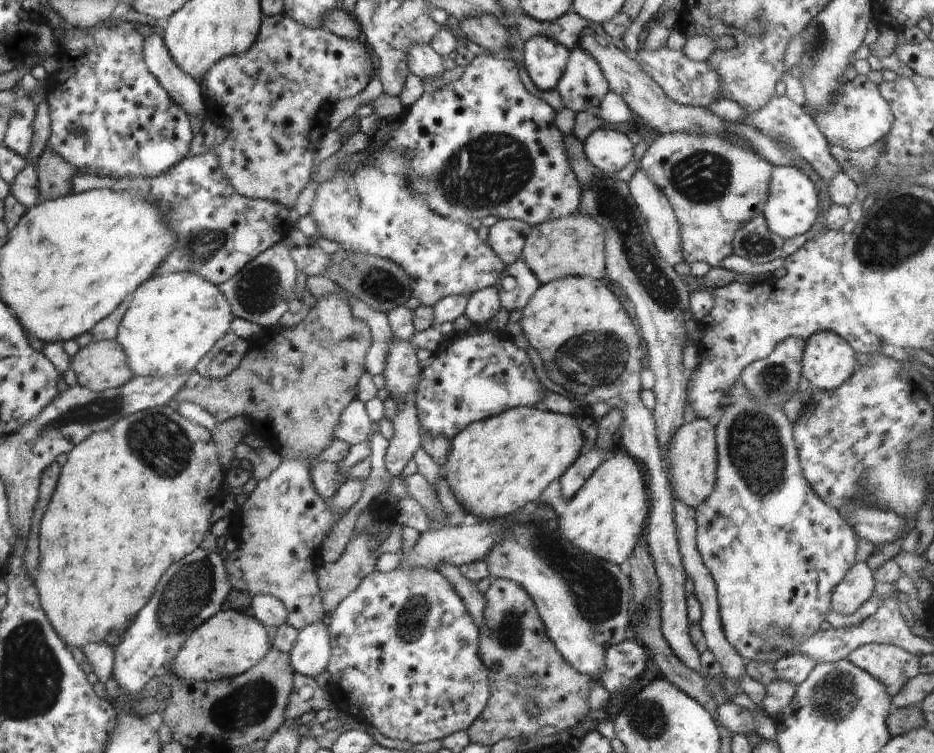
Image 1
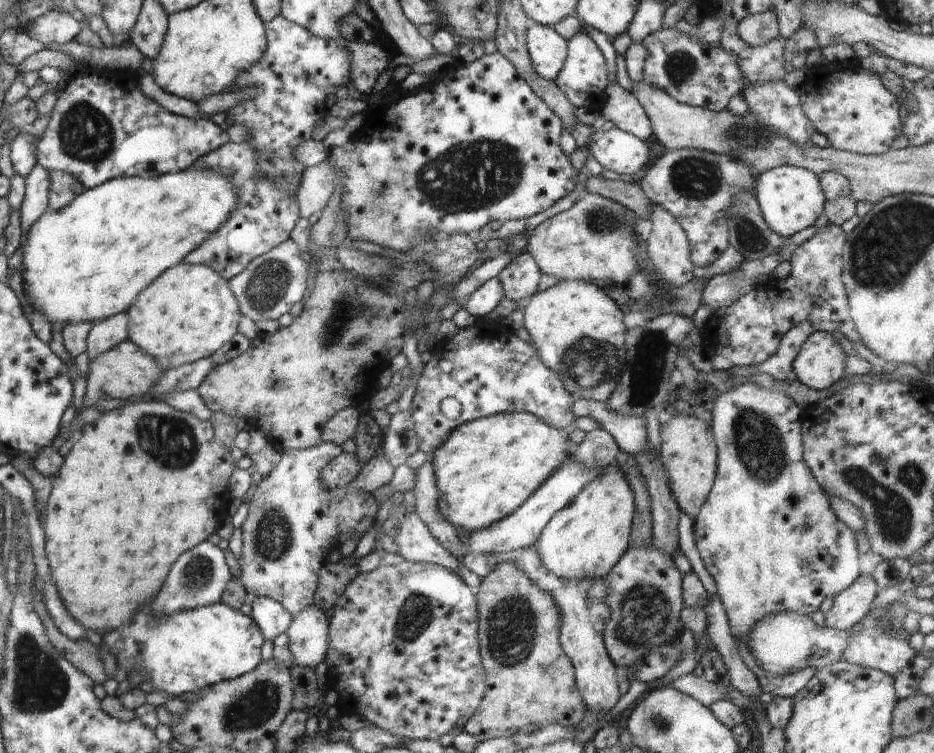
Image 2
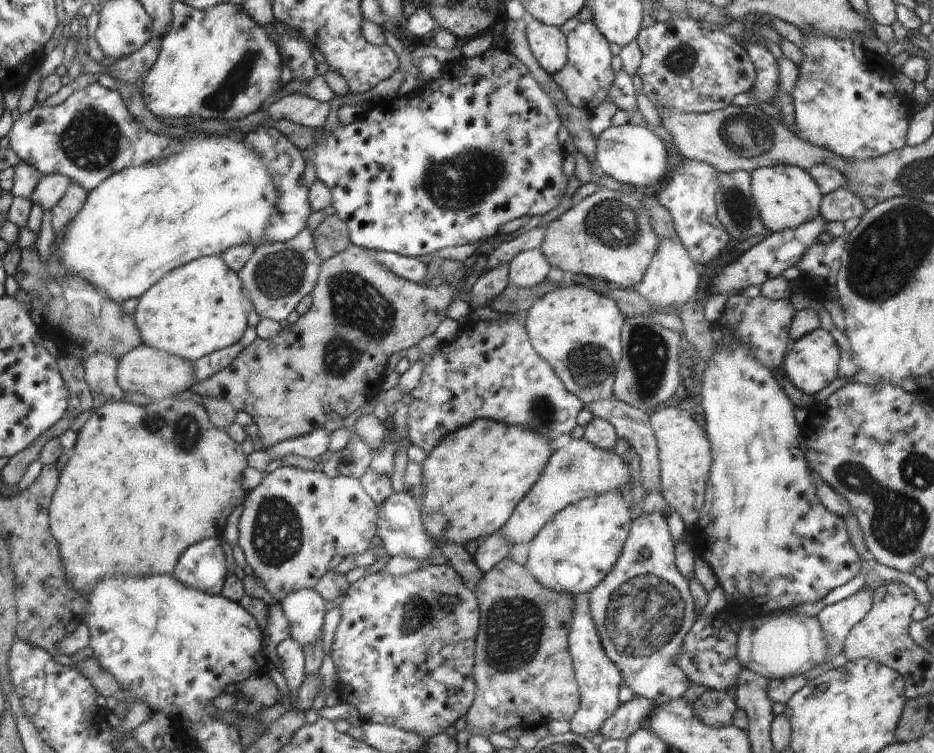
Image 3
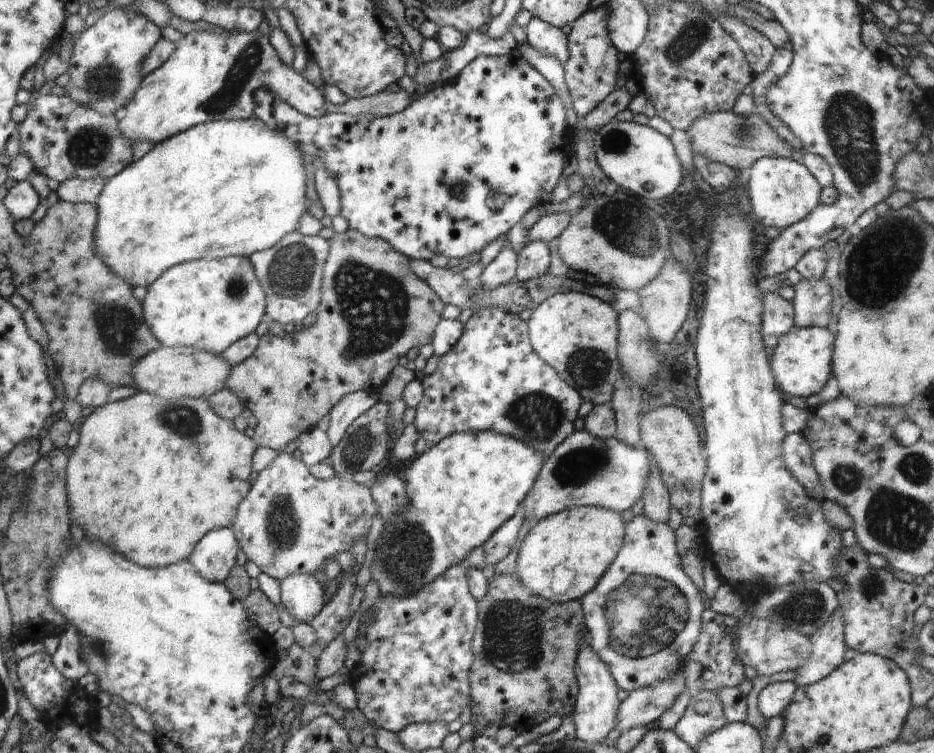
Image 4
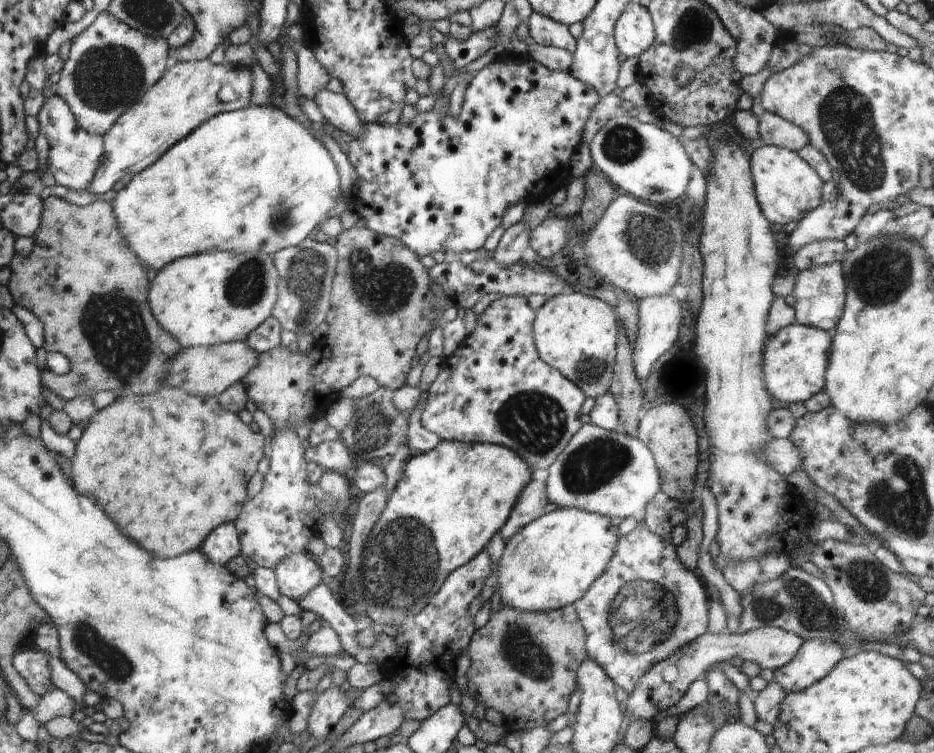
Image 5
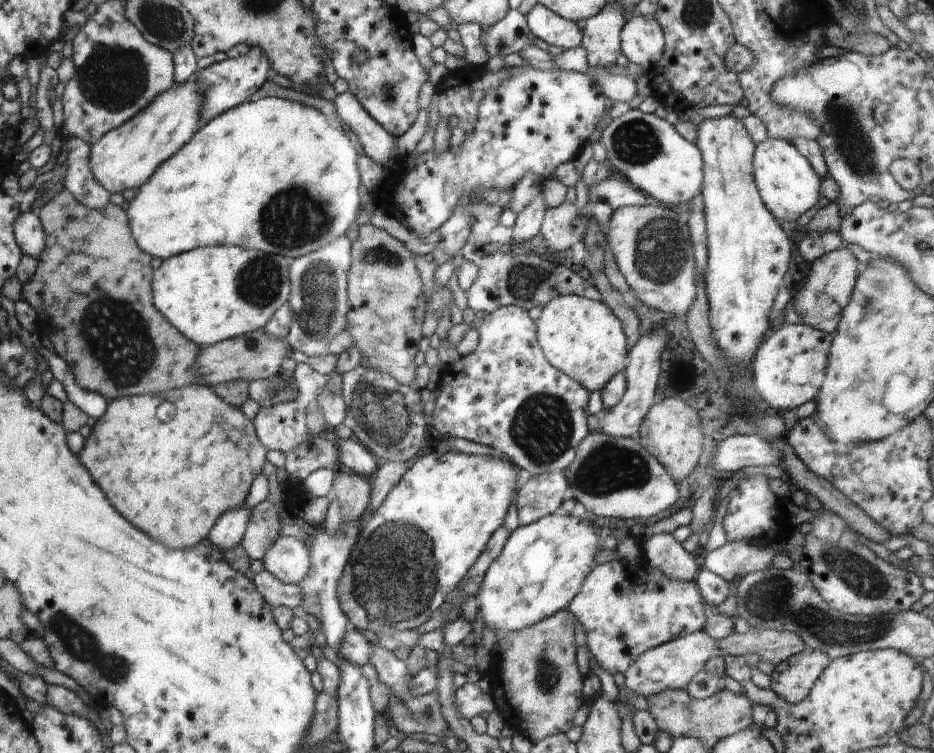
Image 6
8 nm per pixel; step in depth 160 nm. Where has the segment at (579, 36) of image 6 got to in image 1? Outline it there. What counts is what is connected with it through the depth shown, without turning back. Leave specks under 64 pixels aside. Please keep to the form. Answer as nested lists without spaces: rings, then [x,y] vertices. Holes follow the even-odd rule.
[[[536,35],[522,46],[521,62],[530,80],[540,90],[552,90],[559,83],[569,59],[569,50],[555,40]]]

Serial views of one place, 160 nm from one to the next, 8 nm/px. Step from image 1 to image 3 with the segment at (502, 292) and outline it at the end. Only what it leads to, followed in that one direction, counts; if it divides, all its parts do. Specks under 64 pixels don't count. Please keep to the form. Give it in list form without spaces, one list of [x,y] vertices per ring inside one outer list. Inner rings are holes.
[[[540,249],[522,251],[508,264],[509,285],[530,288],[539,285],[548,276],[551,266]]]

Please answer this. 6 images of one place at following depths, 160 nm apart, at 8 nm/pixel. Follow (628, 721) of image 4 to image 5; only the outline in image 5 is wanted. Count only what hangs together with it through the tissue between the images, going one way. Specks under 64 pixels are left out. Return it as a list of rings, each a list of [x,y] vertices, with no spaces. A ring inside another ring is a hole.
[[[760,627],[745,633],[706,633],[694,639],[690,644],[682,649],[673,652],[663,661],[653,664],[639,679],[634,692],[629,696],[625,710],[625,716],[629,719],[655,720],[657,714],[668,711],[670,706],[674,706],[688,687],[703,672],[708,670],[714,663],[724,663],[731,658],[738,656],[742,660],[750,660],[760,666],[760,668],[773,670],[774,672],[788,664],[800,647],[803,640],[793,632],[778,627]]]

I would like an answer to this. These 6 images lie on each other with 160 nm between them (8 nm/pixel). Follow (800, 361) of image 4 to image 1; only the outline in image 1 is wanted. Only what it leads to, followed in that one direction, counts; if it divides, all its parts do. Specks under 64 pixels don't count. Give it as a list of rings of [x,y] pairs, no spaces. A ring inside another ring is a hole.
[[[819,331],[806,340],[802,378],[814,389],[837,389],[858,366],[855,350],[840,335]]]

